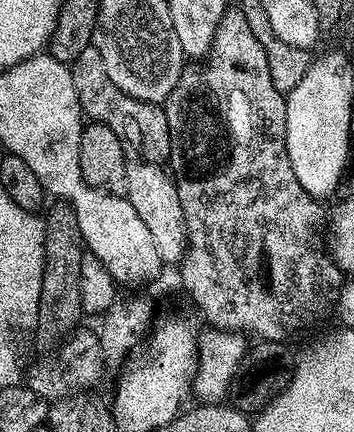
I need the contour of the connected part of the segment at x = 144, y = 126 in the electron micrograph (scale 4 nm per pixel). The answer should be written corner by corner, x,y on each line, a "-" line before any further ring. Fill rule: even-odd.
95,45
88,46
82,56
70,66
74,76
74,88
78,92
80,109
91,121
101,122
110,128
119,138
123,138
129,147
137,150
139,157
145,162
164,164
172,157
172,141
170,140
170,124
166,120
163,109
159,105
131,98
122,88
110,80
106,72
106,64
102,64
102,56

